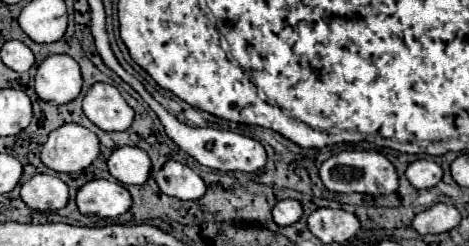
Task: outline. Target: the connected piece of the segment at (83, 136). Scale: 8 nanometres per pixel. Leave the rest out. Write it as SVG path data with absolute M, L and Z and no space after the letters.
M74 123L54 129L42 145L42 163L58 173L76 173L86 169L100 155L98 137Z

